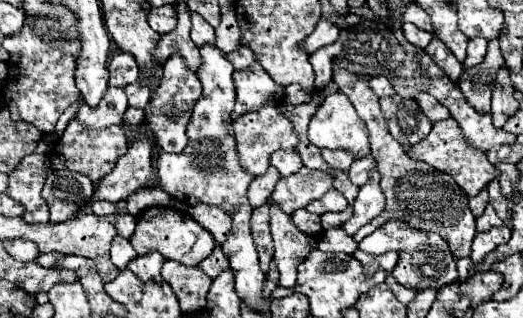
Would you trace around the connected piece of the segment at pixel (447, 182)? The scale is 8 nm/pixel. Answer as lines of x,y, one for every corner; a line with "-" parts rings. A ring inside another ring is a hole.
335,65
333,81
337,83
339,91
349,97
353,103
357,115
365,121
369,129
369,141
371,141
371,155
377,161
379,173
381,173
381,187
385,195
385,209
379,217
371,219
367,225
363,225
353,237
359,243
363,237
373,233
377,227
381,227
389,219
405,219
411,227
421,231
433,231
439,233
451,247
451,253
455,257
469,257
471,253
471,241
475,237
475,217
467,205
467,195
457,187
451,175
431,169
431,165
425,165
421,161
413,161
405,149
389,135
387,121
381,115
379,99
369,87
367,79
361,79
339,65

